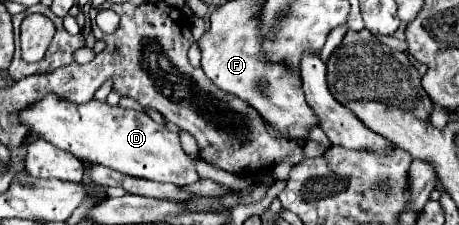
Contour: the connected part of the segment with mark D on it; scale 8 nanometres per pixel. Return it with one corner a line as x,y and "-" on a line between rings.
46,95
38,103
20,111
20,119
30,127
30,133
40,135
44,141
50,141
78,159
106,165
132,177
174,183
178,187
198,181
196,157
184,153
178,133
154,123
144,111
122,109
120,105
108,105
96,99
84,105
72,105
60,97

